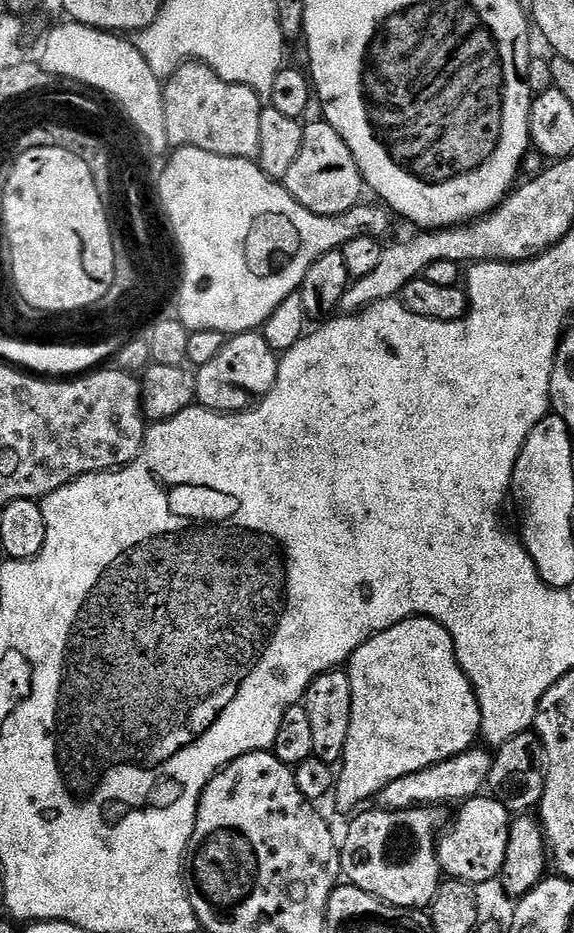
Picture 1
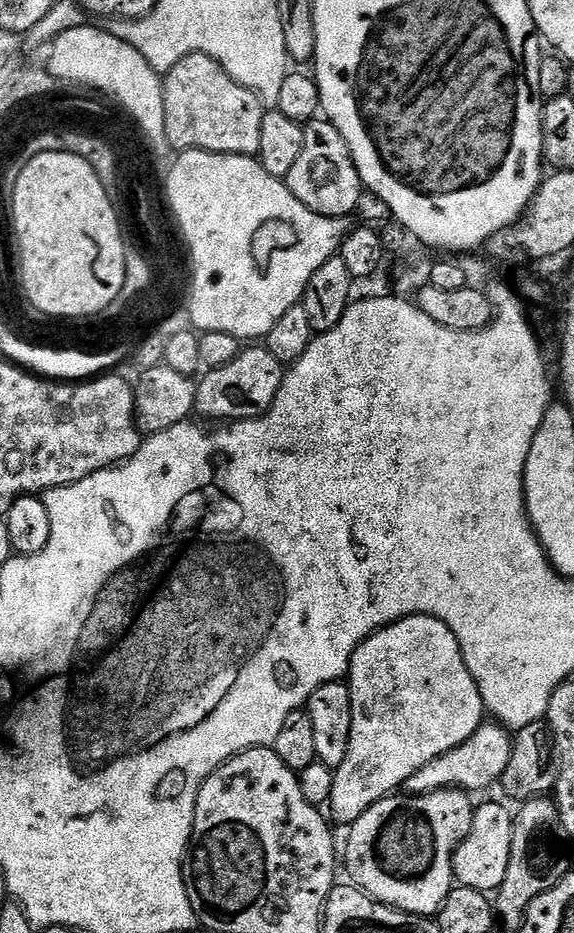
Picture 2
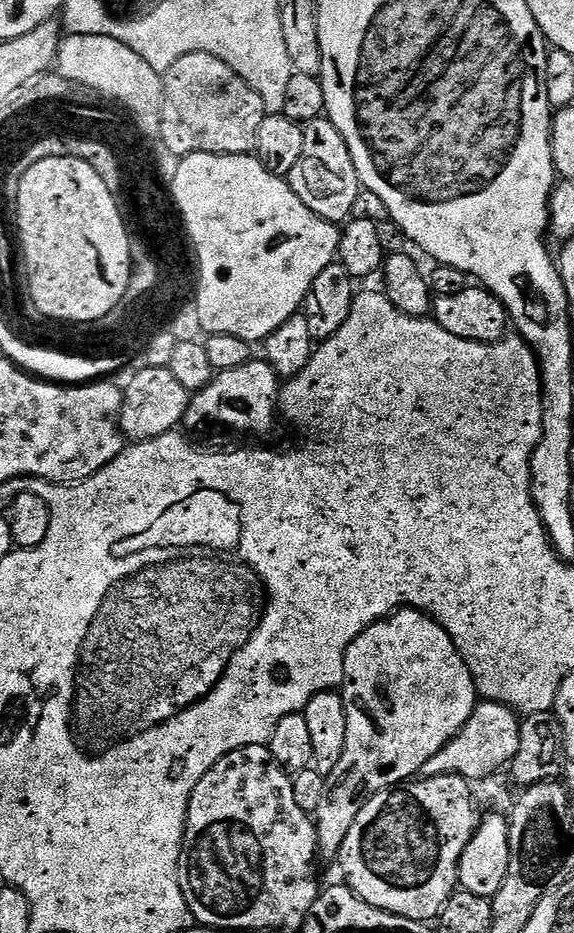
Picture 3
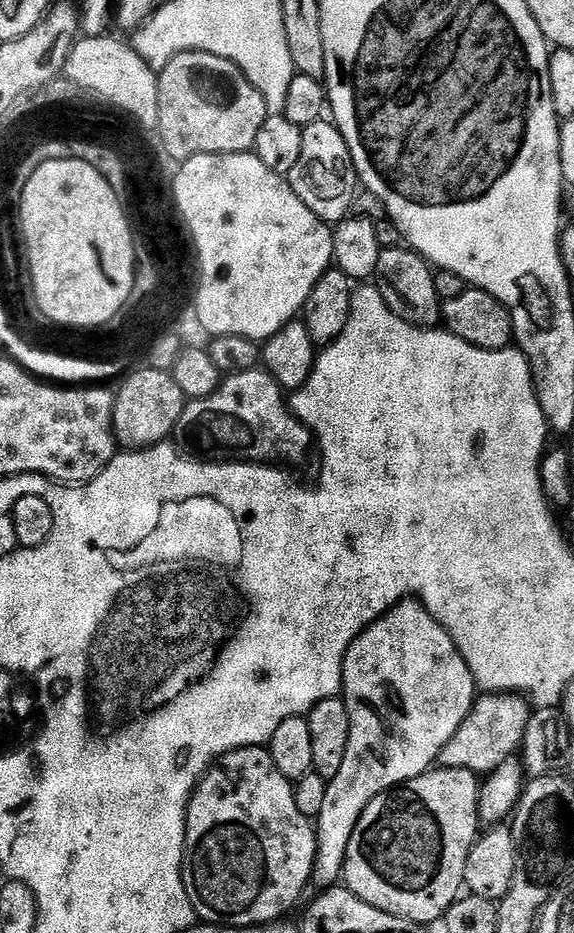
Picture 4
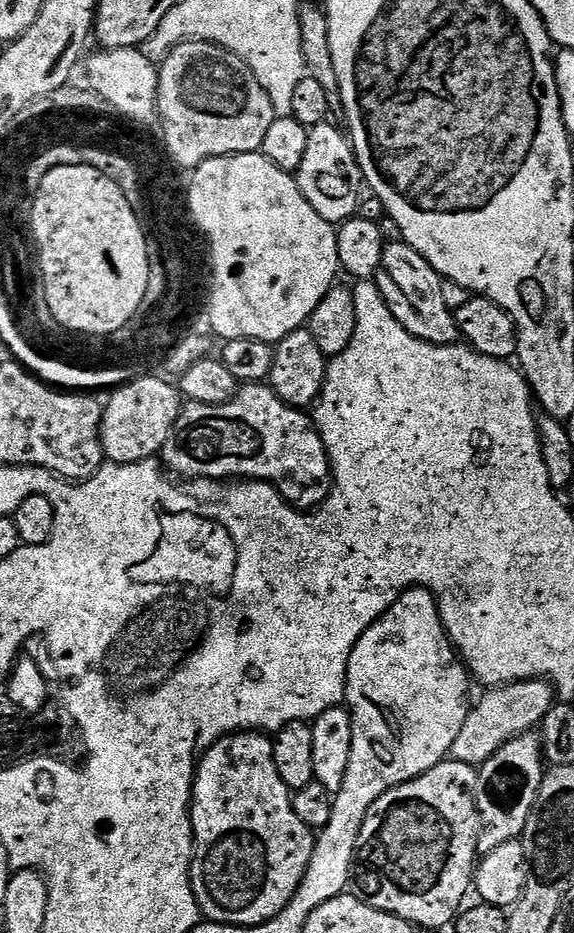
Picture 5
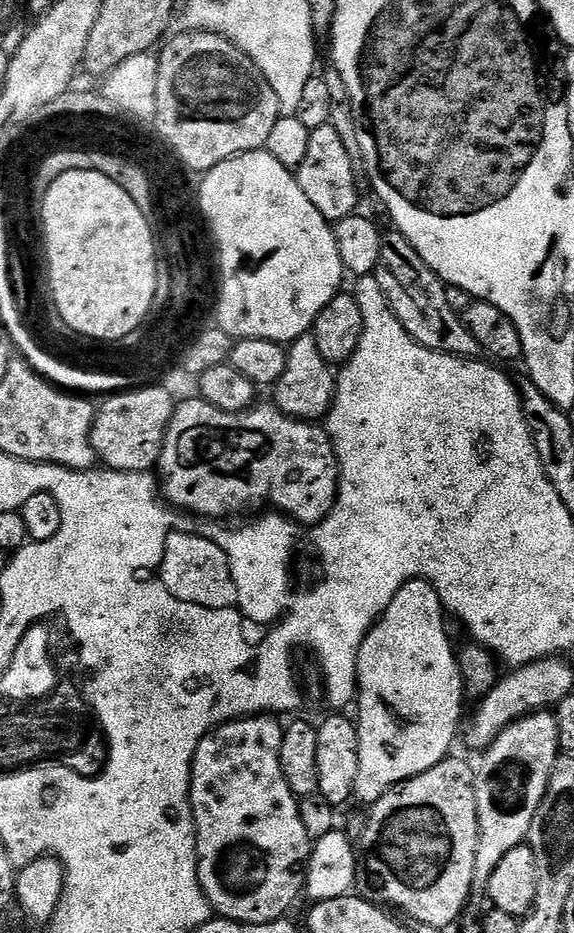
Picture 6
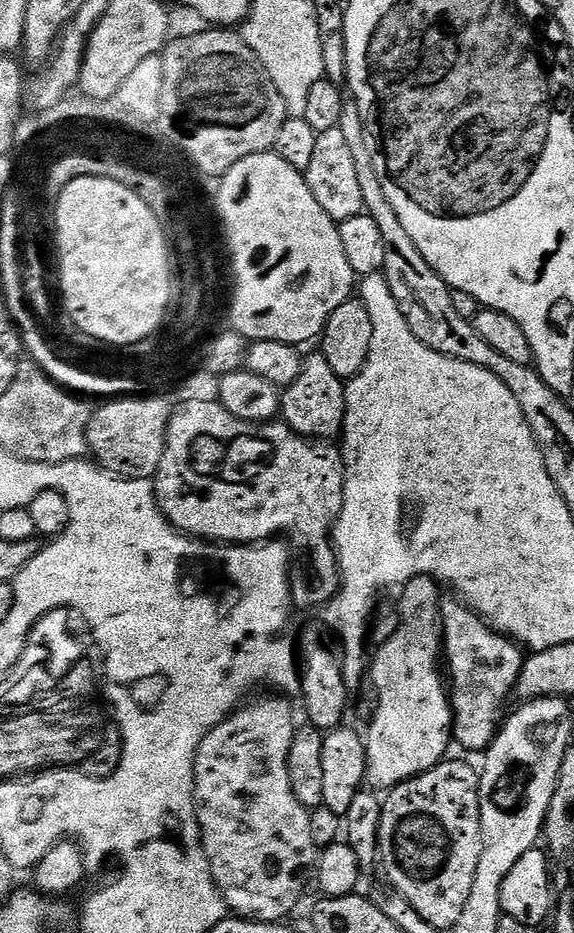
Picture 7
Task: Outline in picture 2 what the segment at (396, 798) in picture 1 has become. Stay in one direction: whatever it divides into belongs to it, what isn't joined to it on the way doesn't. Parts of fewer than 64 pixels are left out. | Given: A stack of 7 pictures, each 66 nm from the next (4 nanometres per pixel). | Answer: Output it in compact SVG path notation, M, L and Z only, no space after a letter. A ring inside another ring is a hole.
M485 722L454 750L434 758L434 762L426 762L418 774L410 774L406 785L411 795L430 794L443 788L463 788L469 794L477 794L483 788L499 785L500 778L506 770L506 762L510 760L514 736L509 729L495 722Z

